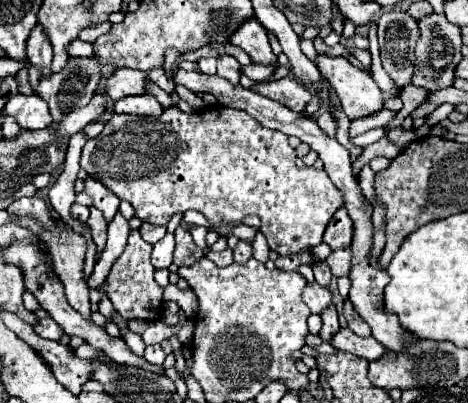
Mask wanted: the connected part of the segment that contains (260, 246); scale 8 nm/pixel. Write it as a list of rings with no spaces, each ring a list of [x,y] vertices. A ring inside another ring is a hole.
[[[256,233],[256,239],[252,241],[252,257],[262,261],[262,263],[266,263],[268,261],[268,253],[270,253],[270,249],[268,249],[268,243],[266,243],[264,235]]]

